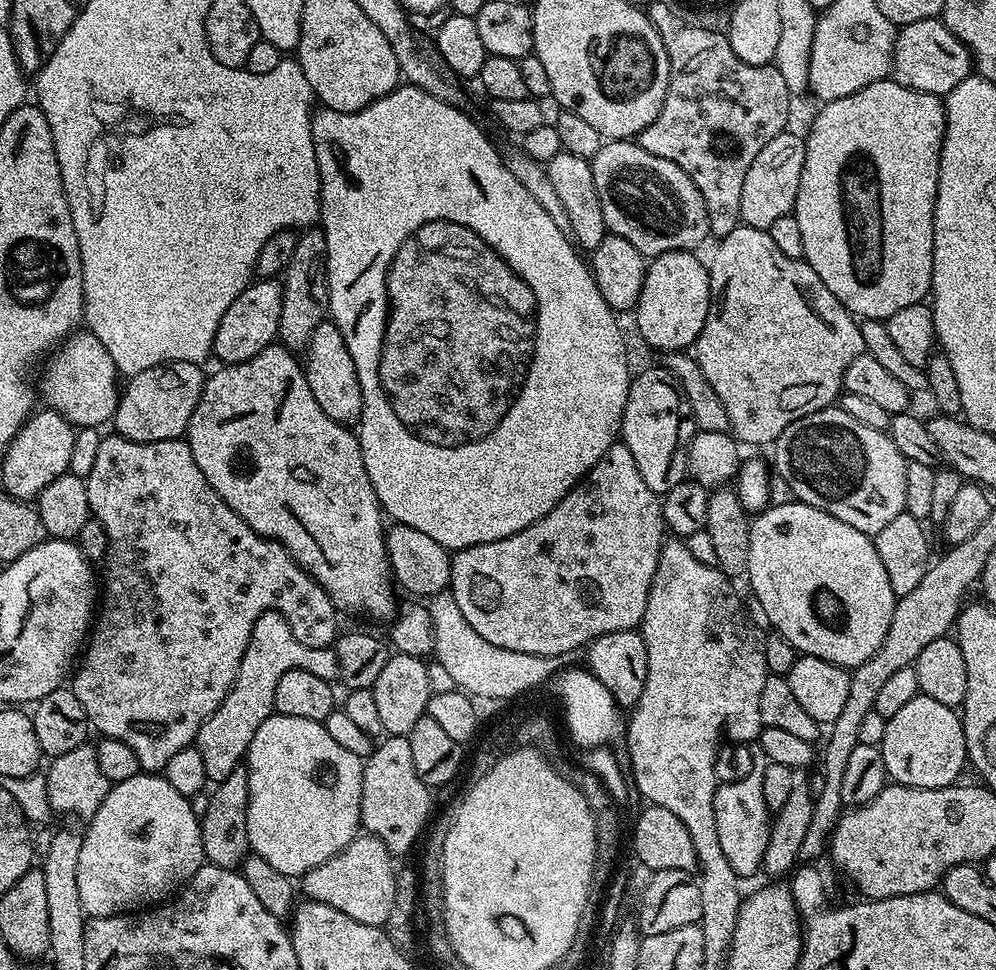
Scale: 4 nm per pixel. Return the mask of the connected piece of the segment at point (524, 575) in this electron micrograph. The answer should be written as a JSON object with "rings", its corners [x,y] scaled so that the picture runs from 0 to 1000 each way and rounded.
{"rings":[[[619,456],[540,538],[512,555],[461,566],[454,573],[452,609],[464,634],[496,666],[532,675],[564,675],[585,669],[599,656],[630,652],[646,640],[663,562],[669,556],[664,512],[641,489],[637,468]]]}

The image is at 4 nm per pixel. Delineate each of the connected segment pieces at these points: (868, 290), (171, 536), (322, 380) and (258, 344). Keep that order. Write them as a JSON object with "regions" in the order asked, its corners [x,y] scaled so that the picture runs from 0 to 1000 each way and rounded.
{"regions":[[[[885,80],[873,89],[865,89],[849,101],[832,103],[815,124],[809,135],[809,167],[805,171],[805,188],[801,192],[801,204],[797,222],[801,237],[805,237],[806,267],[825,287],[829,299],[841,307],[845,316],[856,326],[869,330],[891,331],[902,320],[925,312],[936,300],[936,271],[938,270],[938,212],[942,200],[942,179],[944,178],[944,156],[948,145],[948,104],[938,97],[914,93],[895,80]]],[[[105,448],[98,460],[98,472],[94,476],[94,485],[90,485],[86,498],[92,532],[98,538],[102,538],[102,542],[106,542],[108,571],[102,578],[104,585],[102,618],[98,623],[94,651],[83,669],[82,679],[71,698],[70,708],[78,724],[82,724],[82,732],[86,732],[89,747],[95,754],[97,751],[101,760],[109,759],[118,765],[127,765],[127,769],[131,769],[135,777],[139,777],[139,786],[146,797],[161,798],[164,797],[167,786],[171,786],[171,781],[175,781],[179,773],[196,768],[199,753],[205,747],[207,740],[211,740],[211,736],[215,736],[215,732],[223,728],[227,715],[233,709],[243,674],[251,662],[255,641],[259,641],[259,637],[263,637],[265,631],[281,632],[300,656],[303,666],[332,668],[336,665],[339,655],[339,646],[337,647],[339,629],[325,605],[300,579],[294,577],[292,571],[278,557],[268,557],[266,553],[260,553],[243,533],[235,530],[235,526],[231,526],[231,522],[227,522],[227,518],[223,518],[215,501],[207,497],[207,489],[199,485],[195,468],[191,468],[188,453],[140,458],[129,454],[126,449]]],[[[326,332],[318,336],[307,360],[309,372],[304,372],[305,389],[311,398],[311,406],[315,406],[315,414],[323,419],[327,431],[335,431],[340,437],[356,438],[363,427],[365,411],[363,398],[359,394],[359,381],[355,381],[355,369],[351,369],[351,361],[347,361],[347,353],[337,335]]],[[[261,287],[250,292],[243,303],[231,311],[231,320],[223,324],[215,344],[212,366],[218,367],[220,374],[228,377],[242,375],[255,369],[255,365],[263,365],[263,361],[267,361],[267,357],[271,357],[280,347],[284,302],[282,290],[277,287]]]]}

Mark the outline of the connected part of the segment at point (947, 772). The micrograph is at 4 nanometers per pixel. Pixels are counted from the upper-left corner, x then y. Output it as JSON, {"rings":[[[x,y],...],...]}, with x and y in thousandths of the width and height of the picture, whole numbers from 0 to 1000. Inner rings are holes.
{"rings":[[[927,715],[914,720],[914,724],[910,724],[910,728],[902,732],[902,736],[891,739],[890,757],[886,757],[886,765],[882,770],[890,786],[893,801],[899,807],[915,812],[953,812],[965,803],[964,795],[972,788],[965,735],[954,728],[946,728],[946,724],[938,724],[938,720]]]}

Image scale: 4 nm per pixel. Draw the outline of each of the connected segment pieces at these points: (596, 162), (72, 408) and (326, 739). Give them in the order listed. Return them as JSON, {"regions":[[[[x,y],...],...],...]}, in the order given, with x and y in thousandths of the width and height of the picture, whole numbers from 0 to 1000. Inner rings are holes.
{"regions":[[[[635,142],[630,144],[610,144],[603,147],[600,159],[593,165],[596,192],[600,196],[600,208],[604,208],[604,221],[608,225],[611,240],[629,245],[637,258],[649,266],[664,264],[670,260],[690,260],[702,257],[707,246],[712,246],[711,218],[709,208],[697,192],[697,188],[677,167],[645,155],[645,151]]],[[[77,340],[55,360],[47,368],[46,374],[43,376],[44,389],[39,389],[38,404],[49,422],[58,427],[62,427],[62,431],[66,431],[77,442],[81,441],[100,441],[104,436],[111,434],[116,427],[116,420],[120,413],[122,403],[121,397],[116,397],[118,393],[118,385],[114,377],[114,369],[110,369],[110,361],[106,361],[106,357],[102,357],[102,353],[94,346],[92,342],[87,340]]],[[[280,736],[267,739],[259,748],[259,757],[255,757],[255,765],[251,765],[247,780],[247,791],[251,802],[251,827],[249,828],[249,838],[247,839],[249,873],[256,881],[267,885],[267,889],[271,889],[271,893],[275,893],[275,897],[280,897],[283,901],[294,905],[303,905],[308,899],[315,897],[315,893],[323,893],[323,889],[338,882],[352,866],[357,865],[362,857],[361,832],[363,831],[365,784],[360,779],[351,777],[351,773],[346,773],[345,770],[339,769],[339,765],[335,765],[335,761],[331,761],[331,757],[327,754],[322,743],[312,742],[311,740],[291,740]]]]}

